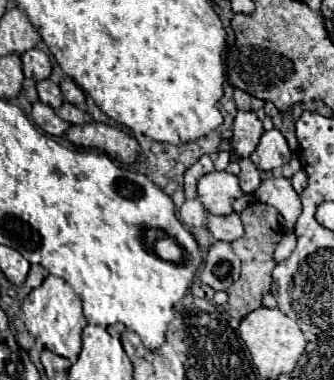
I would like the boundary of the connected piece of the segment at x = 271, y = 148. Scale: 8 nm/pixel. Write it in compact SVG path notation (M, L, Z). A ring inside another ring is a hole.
M271 129L271 131L263 133L263 137L257 145L257 155L261 159L259 169L271 171L275 167L285 165L291 157L291 151L289 151L289 145L287 145L285 137L277 129Z

